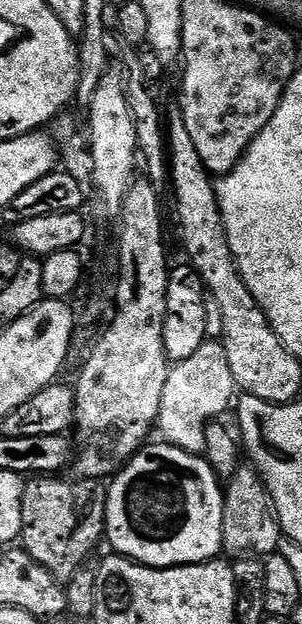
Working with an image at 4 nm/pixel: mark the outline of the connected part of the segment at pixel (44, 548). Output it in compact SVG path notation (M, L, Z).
M42 476L31 481L24 492L21 549L63 584L89 563L86 561L90 553L106 532L107 487L98 480L73 481L65 482L62 476Z

